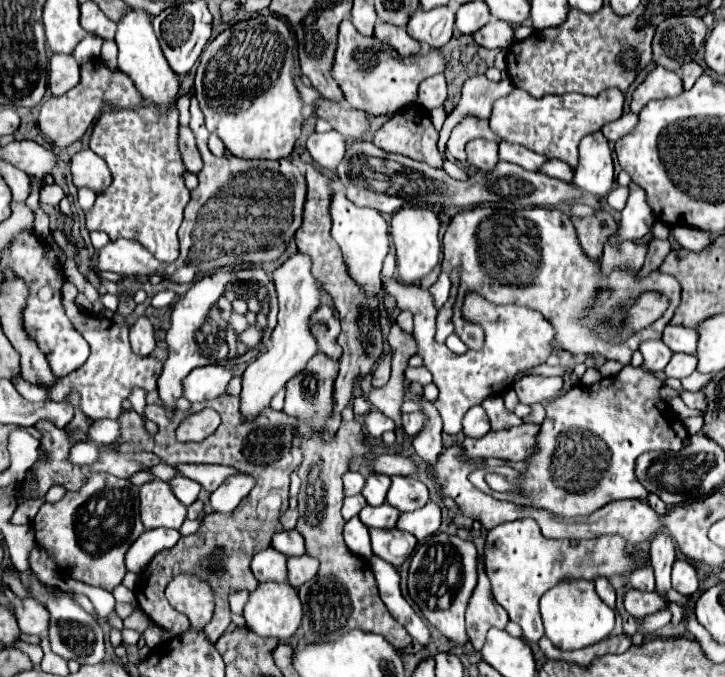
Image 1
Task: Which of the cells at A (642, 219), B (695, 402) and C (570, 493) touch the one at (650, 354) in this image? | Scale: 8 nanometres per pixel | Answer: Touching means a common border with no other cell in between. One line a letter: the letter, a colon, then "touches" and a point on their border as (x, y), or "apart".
A: apart
B: apart
C: touches (647, 370)

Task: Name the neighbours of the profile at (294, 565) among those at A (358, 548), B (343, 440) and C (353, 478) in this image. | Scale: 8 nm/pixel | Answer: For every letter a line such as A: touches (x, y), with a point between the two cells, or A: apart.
A: apart
B: touches (317, 569)
C: apart

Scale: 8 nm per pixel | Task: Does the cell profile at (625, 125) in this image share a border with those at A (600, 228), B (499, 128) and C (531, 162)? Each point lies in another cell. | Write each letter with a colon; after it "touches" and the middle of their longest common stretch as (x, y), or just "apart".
A: apart
B: touches (610, 122)
C: apart

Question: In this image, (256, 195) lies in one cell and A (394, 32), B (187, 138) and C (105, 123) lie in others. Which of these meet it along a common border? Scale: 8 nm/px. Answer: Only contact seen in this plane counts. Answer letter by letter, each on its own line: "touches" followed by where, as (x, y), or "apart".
A: apart
B: touches (197, 148)
C: touches (176, 235)

